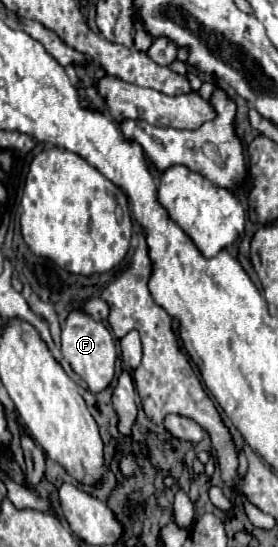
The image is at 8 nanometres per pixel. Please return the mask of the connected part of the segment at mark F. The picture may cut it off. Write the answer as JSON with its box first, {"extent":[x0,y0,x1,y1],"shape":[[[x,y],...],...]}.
{"extent":[61,310,117,394],"shape":[[[83,310],[71,312],[69,318],[65,320],[65,328],[61,332],[61,354],[71,364],[73,372],[87,382],[93,394],[103,392],[111,384],[115,376],[115,360],[117,360],[117,348],[113,336],[101,322],[95,322]]]}

